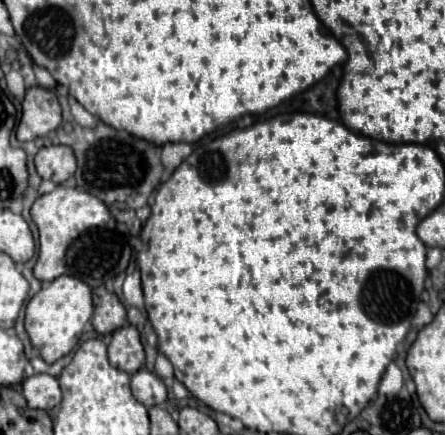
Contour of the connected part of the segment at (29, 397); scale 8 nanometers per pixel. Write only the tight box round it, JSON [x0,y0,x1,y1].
[23,374,61,410]

